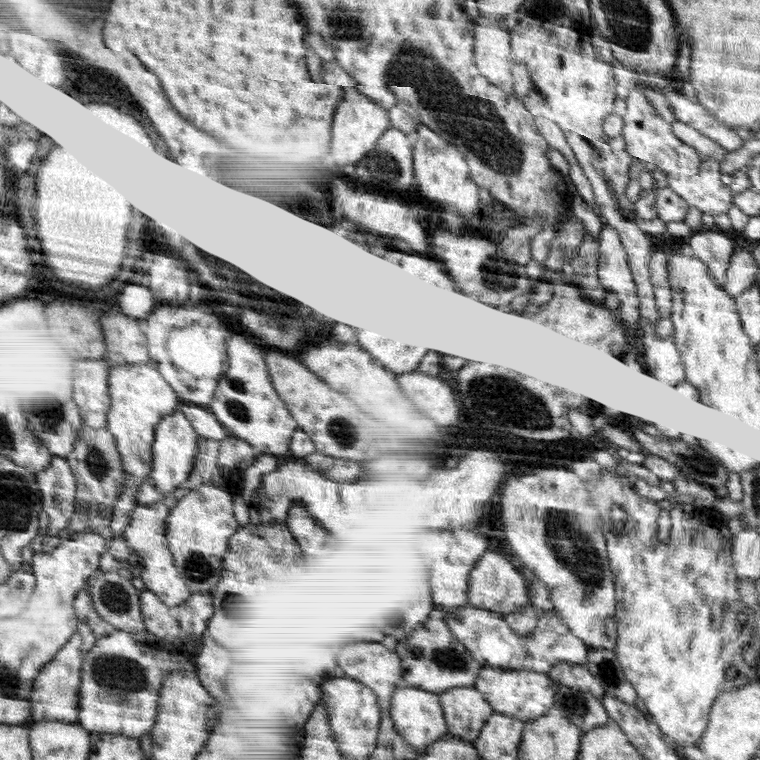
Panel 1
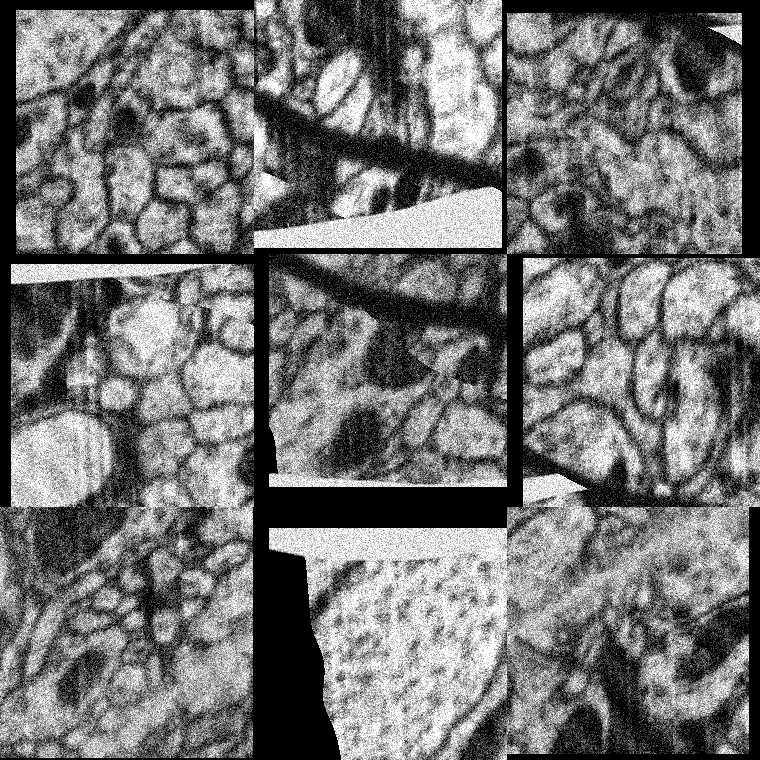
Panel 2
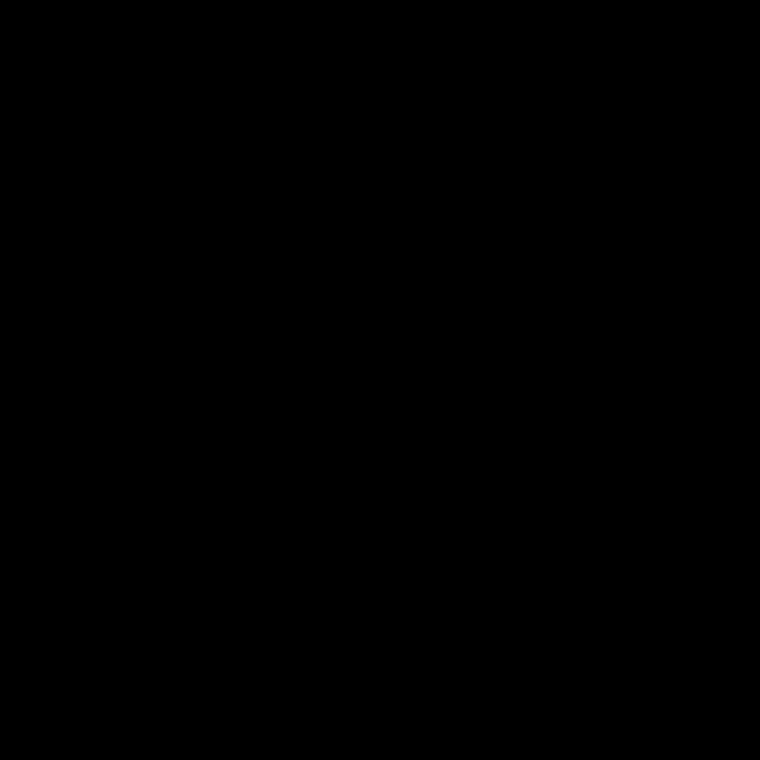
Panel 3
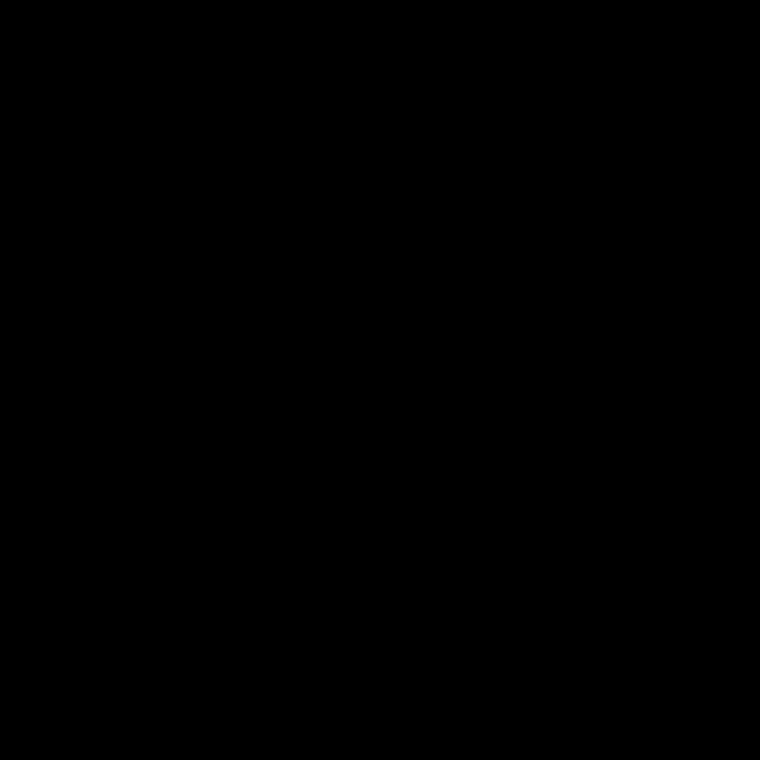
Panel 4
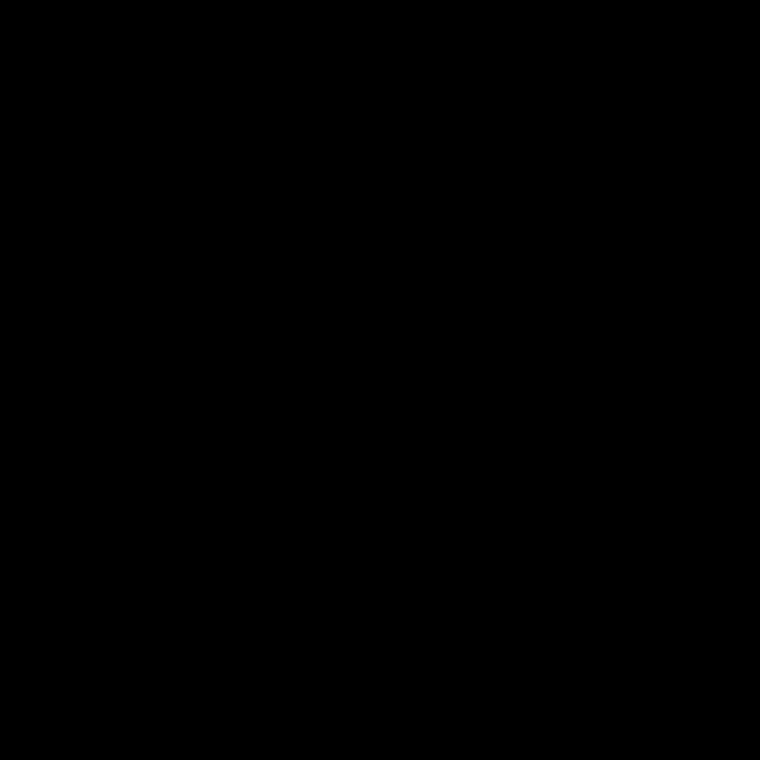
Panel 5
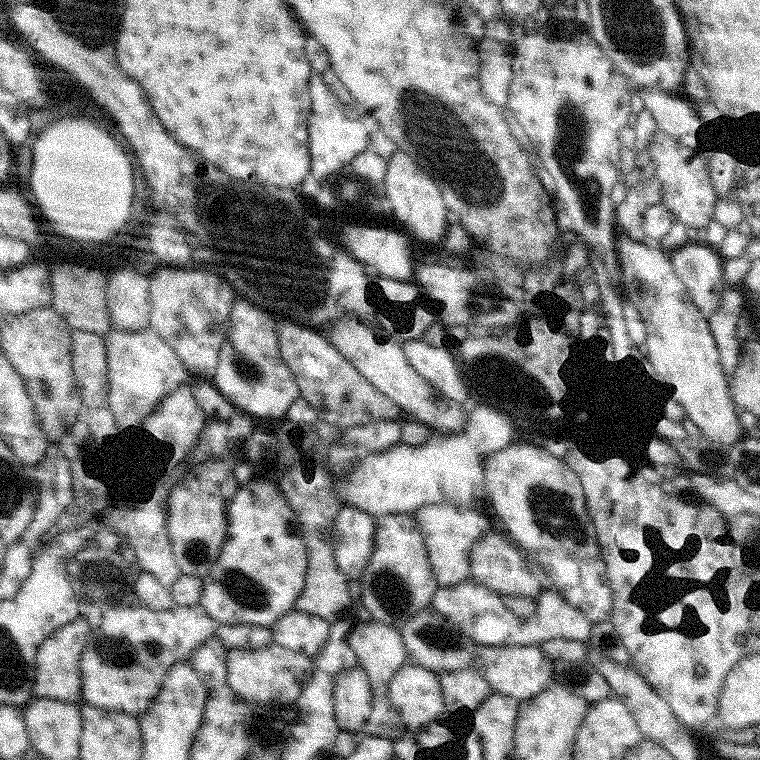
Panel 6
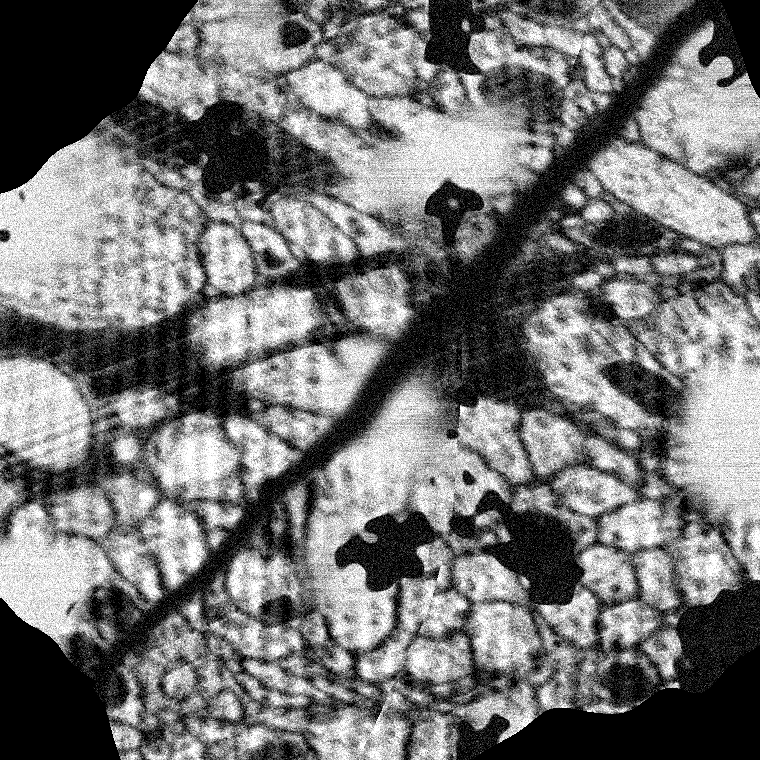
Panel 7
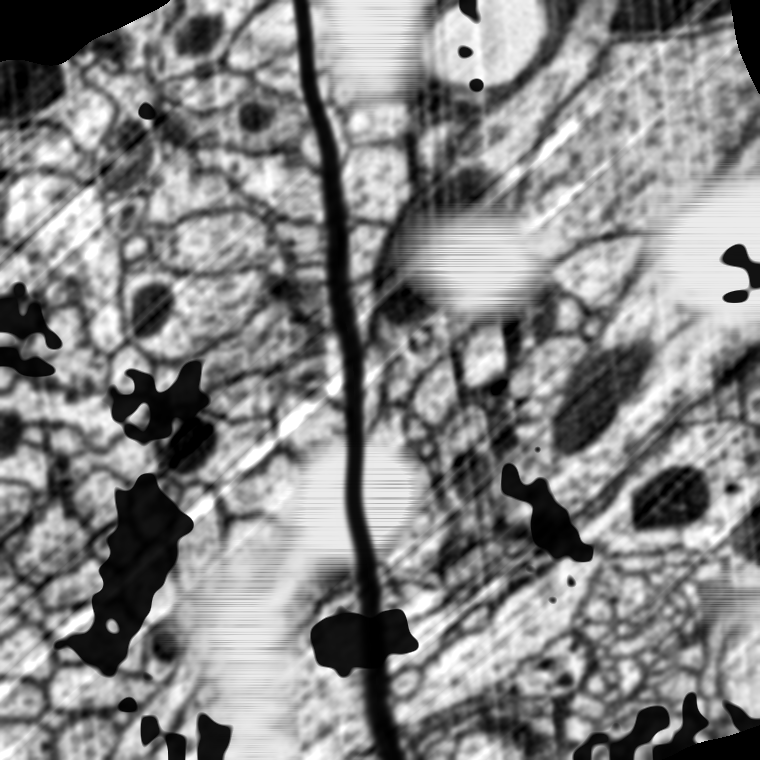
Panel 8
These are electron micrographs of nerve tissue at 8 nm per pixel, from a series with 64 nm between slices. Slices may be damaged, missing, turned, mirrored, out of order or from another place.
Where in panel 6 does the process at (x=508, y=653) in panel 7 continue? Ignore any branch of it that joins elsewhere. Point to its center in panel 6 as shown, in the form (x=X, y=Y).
(x=352, y=703)

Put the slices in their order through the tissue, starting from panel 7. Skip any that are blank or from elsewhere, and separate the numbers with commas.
7, 2, 1, 6, 8

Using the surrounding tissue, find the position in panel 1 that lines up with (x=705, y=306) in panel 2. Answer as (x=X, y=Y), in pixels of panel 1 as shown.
(x=338, y=720)

